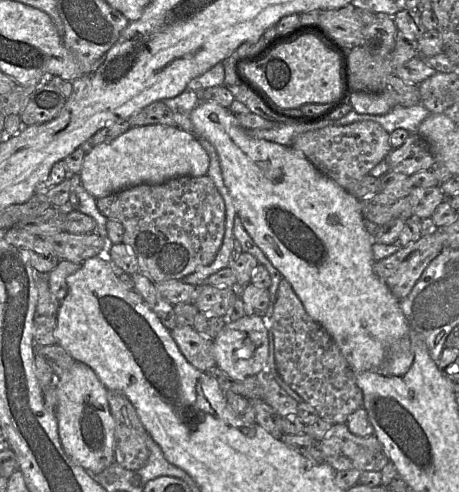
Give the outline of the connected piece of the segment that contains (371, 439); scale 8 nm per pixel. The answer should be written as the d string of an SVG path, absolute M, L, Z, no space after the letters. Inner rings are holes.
M335 424L319 442L324 462L335 471L356 469L381 472L389 457L373 434L361 437L352 434L346 424Z

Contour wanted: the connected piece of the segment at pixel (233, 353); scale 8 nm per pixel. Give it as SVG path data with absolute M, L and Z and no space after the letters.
M245 316L238 321L227 321L213 339L216 366L235 379L255 376L267 369L269 340L267 320L259 316Z

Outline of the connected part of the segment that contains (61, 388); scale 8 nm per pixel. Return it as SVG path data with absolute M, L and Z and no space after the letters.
M77 362L57 378L58 434L64 451L89 474L98 474L115 461L115 421L107 398L108 389L86 364Z

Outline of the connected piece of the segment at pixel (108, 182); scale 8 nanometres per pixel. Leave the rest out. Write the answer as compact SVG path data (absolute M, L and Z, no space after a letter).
M135 126L109 143L87 152L79 172L81 184L95 199L141 184L159 185L181 176L207 175L210 157L193 132L178 126Z

